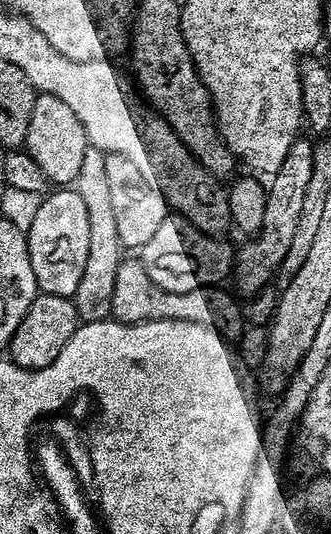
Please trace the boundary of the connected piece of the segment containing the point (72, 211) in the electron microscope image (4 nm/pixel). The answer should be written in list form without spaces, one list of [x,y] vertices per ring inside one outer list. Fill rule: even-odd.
[[[58,187],[53,191],[41,198],[36,217],[26,233],[28,255],[32,259],[32,275],[36,275],[41,292],[73,298],[76,287],[80,285],[80,275],[84,273],[84,262],[88,259],[88,210],[84,208],[84,199],[80,199],[77,188]]]

